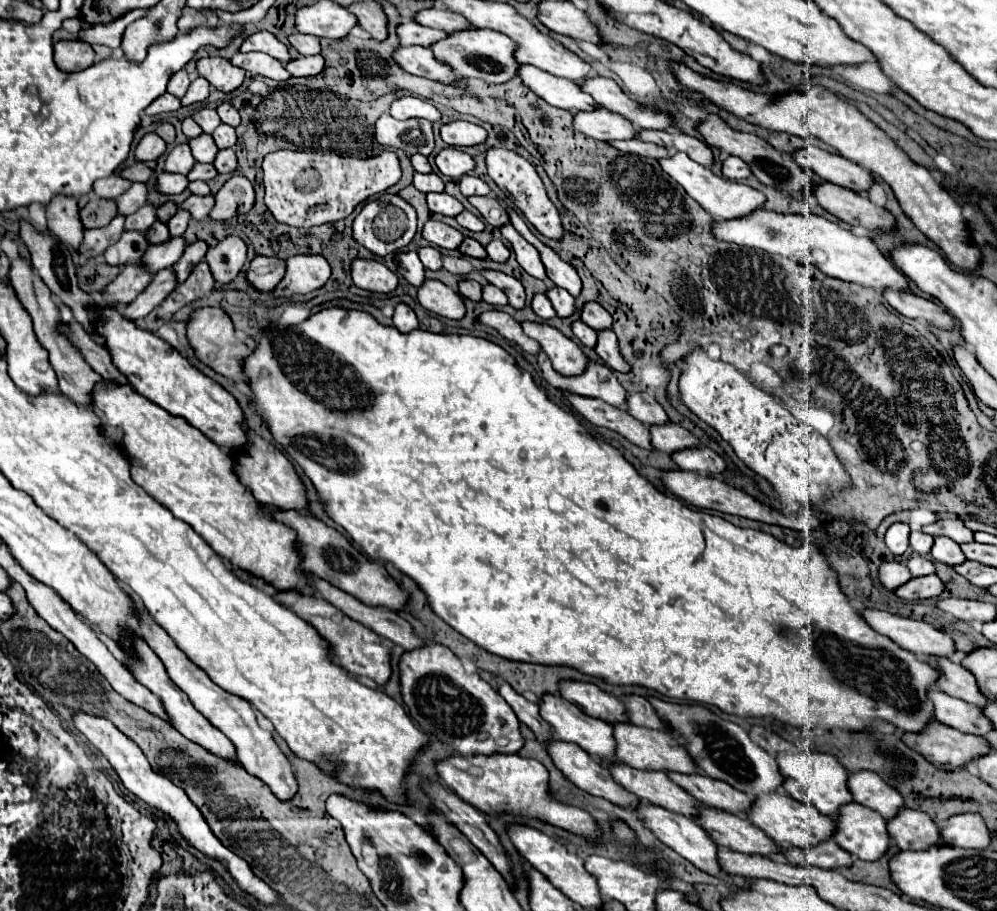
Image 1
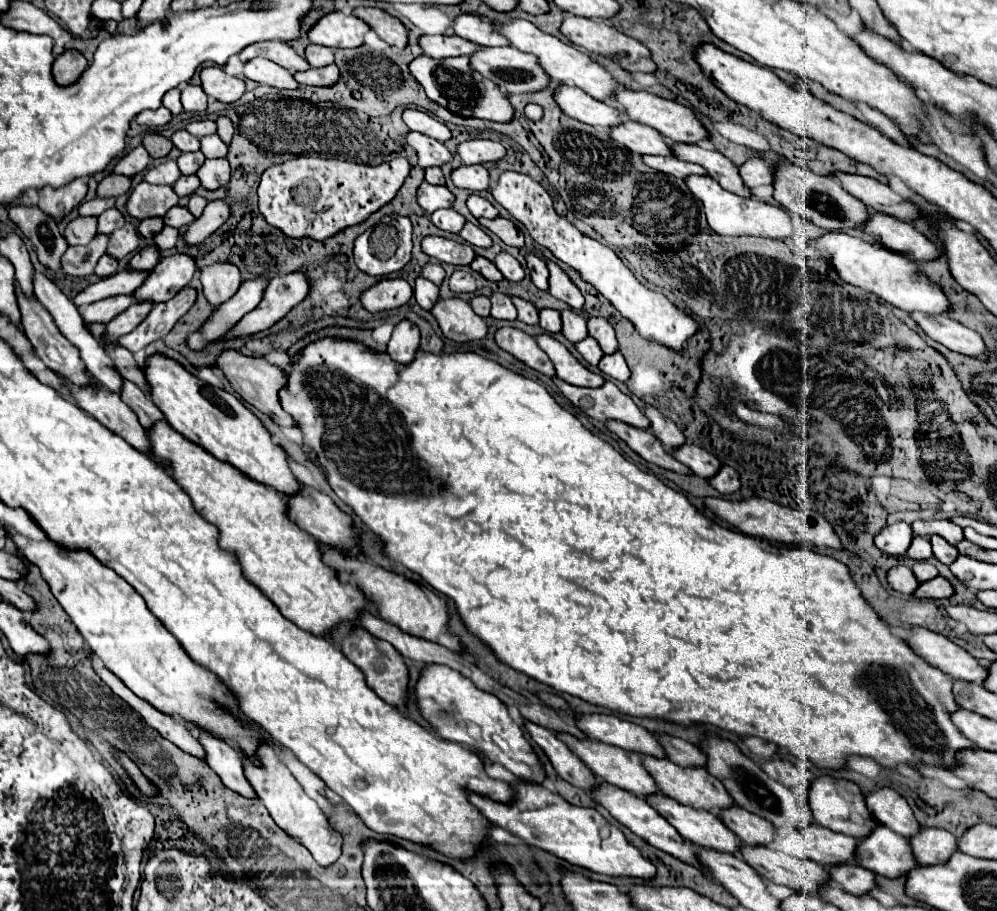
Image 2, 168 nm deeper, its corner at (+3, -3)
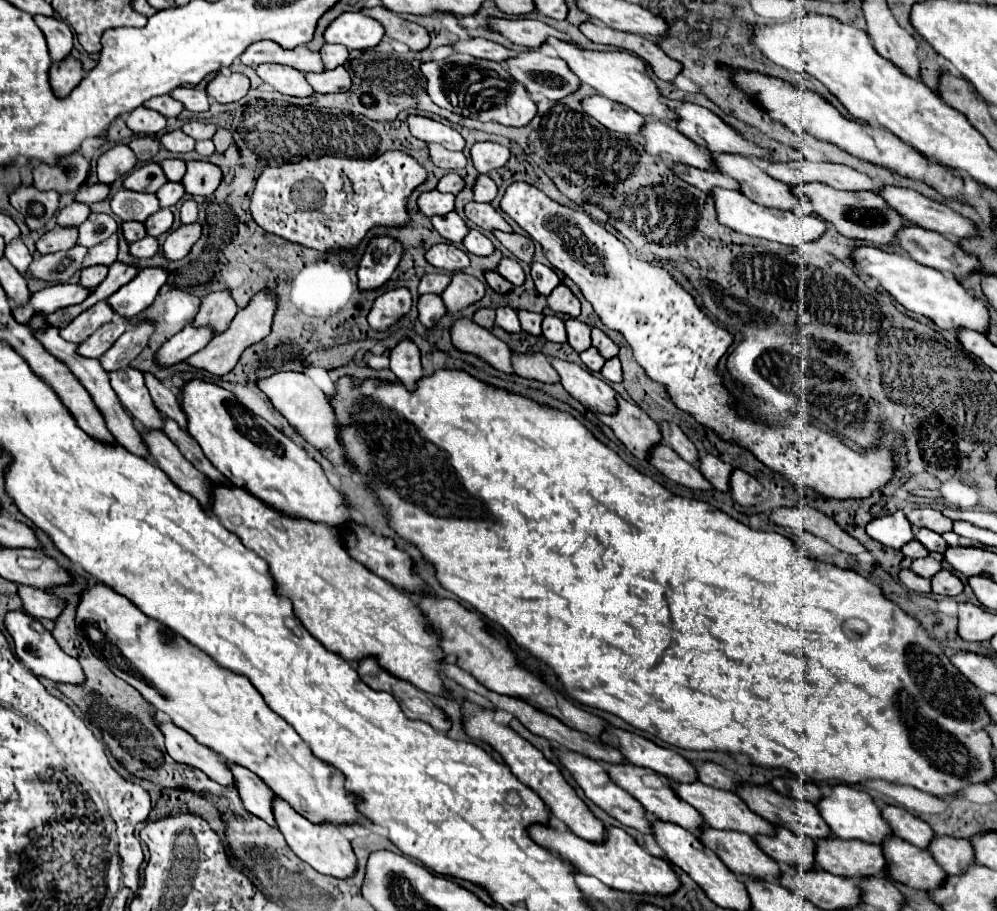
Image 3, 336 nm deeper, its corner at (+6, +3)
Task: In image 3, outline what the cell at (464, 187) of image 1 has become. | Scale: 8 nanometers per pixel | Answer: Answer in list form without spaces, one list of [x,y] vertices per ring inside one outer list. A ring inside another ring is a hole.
[[[468,202],[464,208],[468,220],[472,220],[476,226],[480,226],[482,230],[494,232],[494,230],[502,230],[502,232],[514,232],[512,226],[490,206],[490,204],[480,204],[480,202]]]

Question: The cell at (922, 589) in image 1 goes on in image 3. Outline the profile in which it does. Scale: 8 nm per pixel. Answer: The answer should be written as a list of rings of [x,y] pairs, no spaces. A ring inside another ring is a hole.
[[[940,570],[934,578],[932,578],[932,592],[934,594],[942,594],[942,596],[958,596],[964,590],[964,584],[960,582],[960,578],[956,574],[952,574],[950,570]]]

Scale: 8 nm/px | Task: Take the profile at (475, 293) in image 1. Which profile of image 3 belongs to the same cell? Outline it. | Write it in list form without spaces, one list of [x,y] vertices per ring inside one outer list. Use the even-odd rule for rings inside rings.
[[[482,308],[482,310],[478,310],[478,312],[474,314],[474,322],[476,322],[478,326],[486,328],[486,330],[492,330],[492,328],[496,326],[494,318],[496,318],[496,312],[494,312],[492,308]]]

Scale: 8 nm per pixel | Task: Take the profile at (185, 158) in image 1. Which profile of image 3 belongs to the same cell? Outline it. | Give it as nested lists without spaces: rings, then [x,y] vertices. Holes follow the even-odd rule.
[[[148,162],[144,166],[138,166],[124,178],[122,188],[134,190],[134,192],[156,192],[166,182],[162,168],[156,162]]]

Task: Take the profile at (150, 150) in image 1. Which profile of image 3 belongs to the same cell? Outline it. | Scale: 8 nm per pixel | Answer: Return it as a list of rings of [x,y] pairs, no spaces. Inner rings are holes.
[[[114,146],[98,158],[98,182],[112,184],[136,166],[136,156],[128,146]]]

